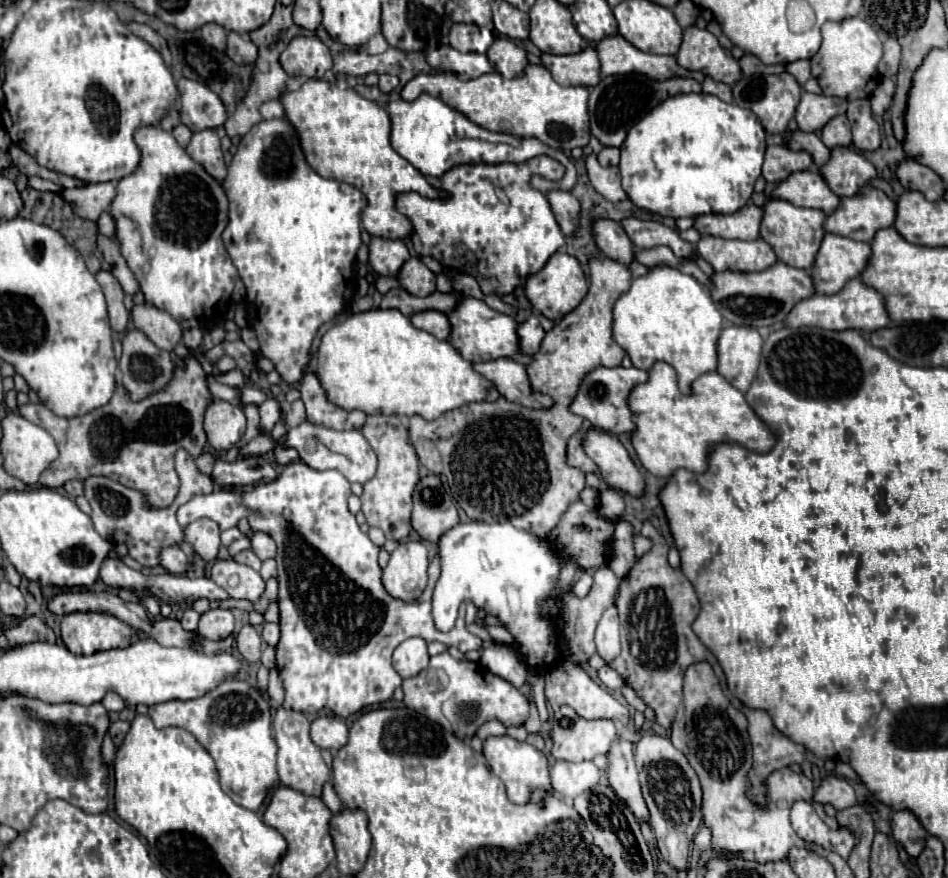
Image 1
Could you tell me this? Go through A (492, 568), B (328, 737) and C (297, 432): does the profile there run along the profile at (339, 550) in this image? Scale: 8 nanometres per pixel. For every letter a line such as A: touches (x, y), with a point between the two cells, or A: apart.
A: touches (431, 602)
B: touches (335, 715)
C: touches (326, 469)

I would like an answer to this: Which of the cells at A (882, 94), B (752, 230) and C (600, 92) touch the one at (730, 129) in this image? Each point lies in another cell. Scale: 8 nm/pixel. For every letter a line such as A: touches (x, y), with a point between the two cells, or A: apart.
A: apart
B: touches (722, 213)
C: touches (654, 108)

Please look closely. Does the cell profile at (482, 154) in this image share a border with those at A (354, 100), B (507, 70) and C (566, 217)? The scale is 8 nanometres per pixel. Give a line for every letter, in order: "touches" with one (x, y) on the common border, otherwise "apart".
A: touches (394, 148)
B: apart
C: touches (558, 188)

